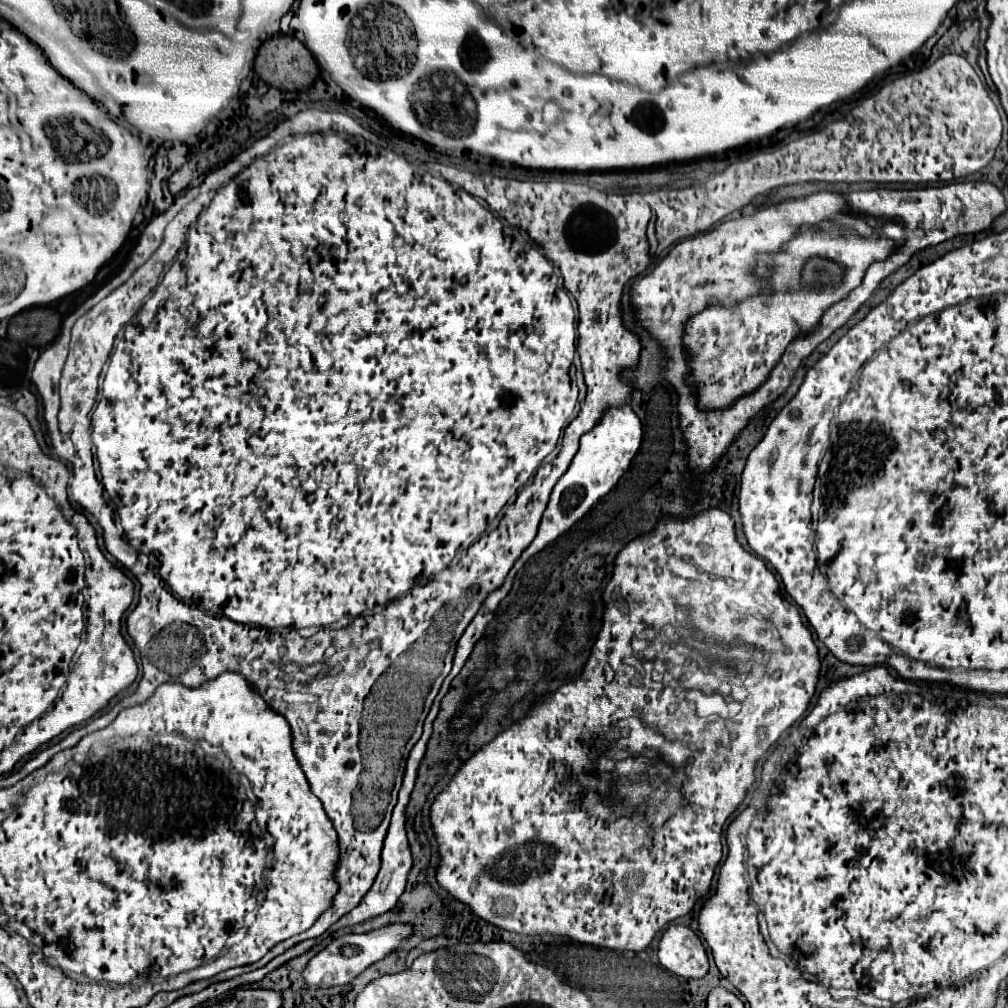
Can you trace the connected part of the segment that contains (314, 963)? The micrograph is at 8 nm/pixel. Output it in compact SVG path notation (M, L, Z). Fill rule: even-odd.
M389 925L383 929L375 929L363 935L343 935L339 939L333 939L323 951L319 951L301 971L303 981L309 987L319 987L319 989L327 989L327 987L339 987L339 985L347 985L351 979L355 979L365 967L369 967L371 963L381 961L385 955L389 955L391 951L395 951L401 941L405 937L409 937L413 933L411 925Z

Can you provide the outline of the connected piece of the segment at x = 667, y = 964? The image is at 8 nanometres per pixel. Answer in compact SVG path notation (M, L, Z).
M669 925L659 941L657 955L661 965L679 977L699 979L709 971L701 939L685 925Z

